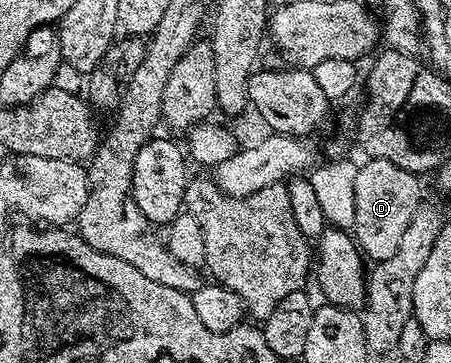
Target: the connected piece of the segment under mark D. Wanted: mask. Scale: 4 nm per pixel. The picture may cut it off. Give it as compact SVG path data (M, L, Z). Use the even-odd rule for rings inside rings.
M373 157L364 162L357 168L357 179L353 179L353 236L360 253L368 262L374 263L390 259L396 253L405 230L409 228L409 219L413 219L413 211L417 211L421 204L420 178L397 167L397 163L389 163L389 159Z

